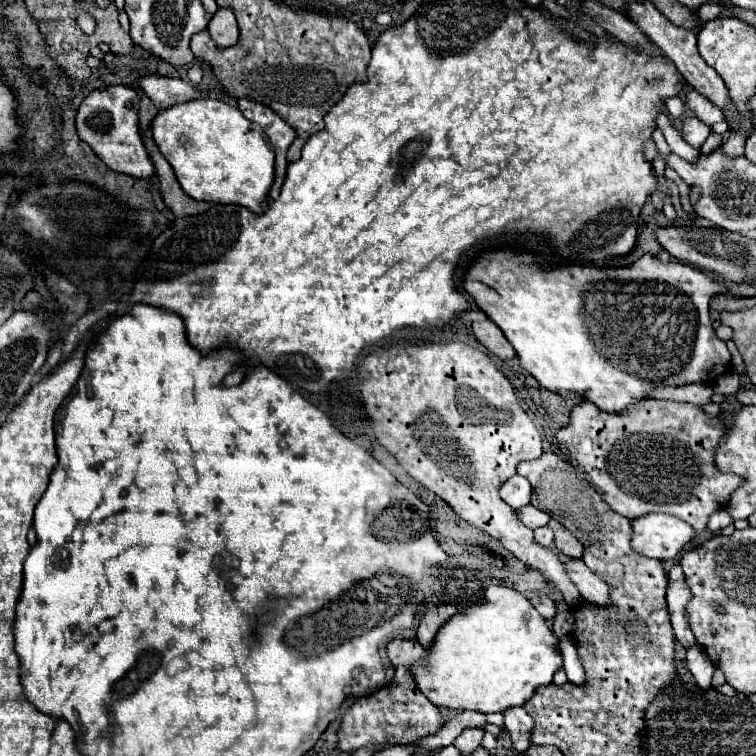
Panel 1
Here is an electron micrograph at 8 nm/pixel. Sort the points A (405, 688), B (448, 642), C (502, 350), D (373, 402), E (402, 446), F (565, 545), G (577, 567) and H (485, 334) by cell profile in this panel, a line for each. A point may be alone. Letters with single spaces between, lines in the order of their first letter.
A
B
C H
D E
F
G

